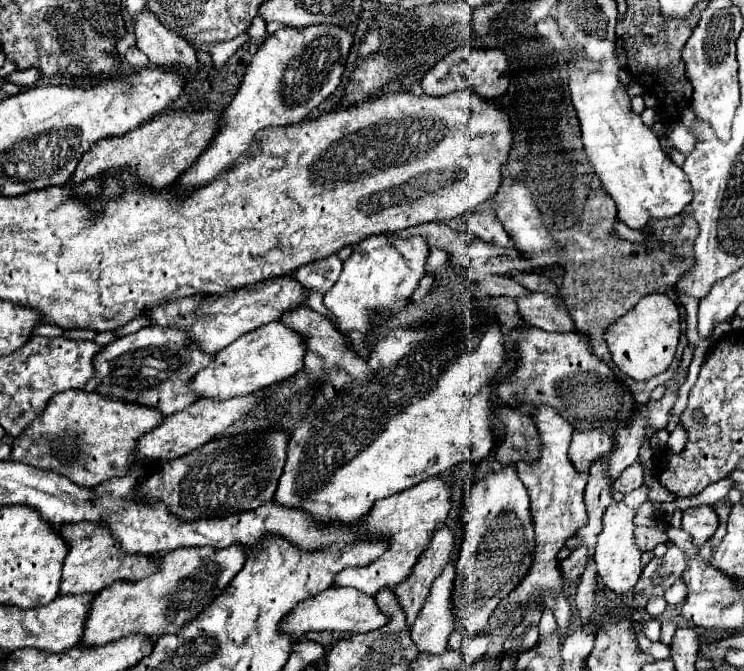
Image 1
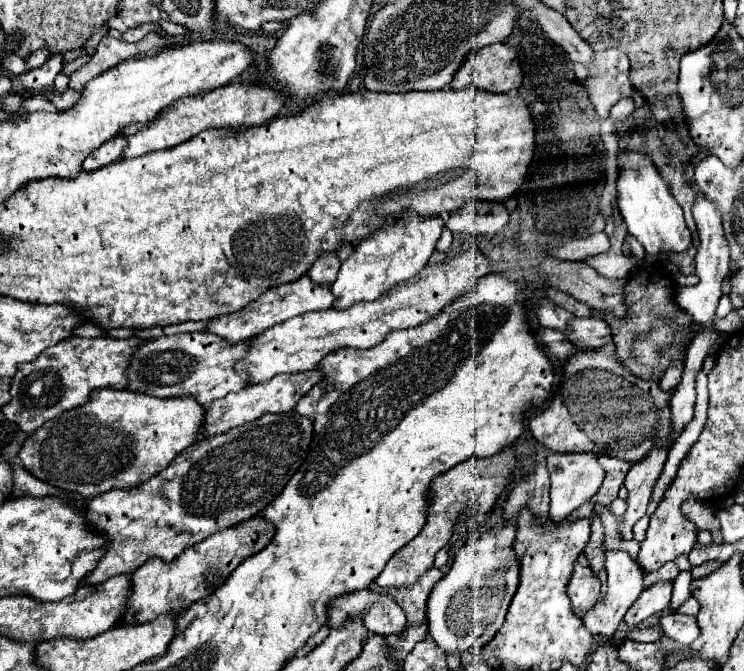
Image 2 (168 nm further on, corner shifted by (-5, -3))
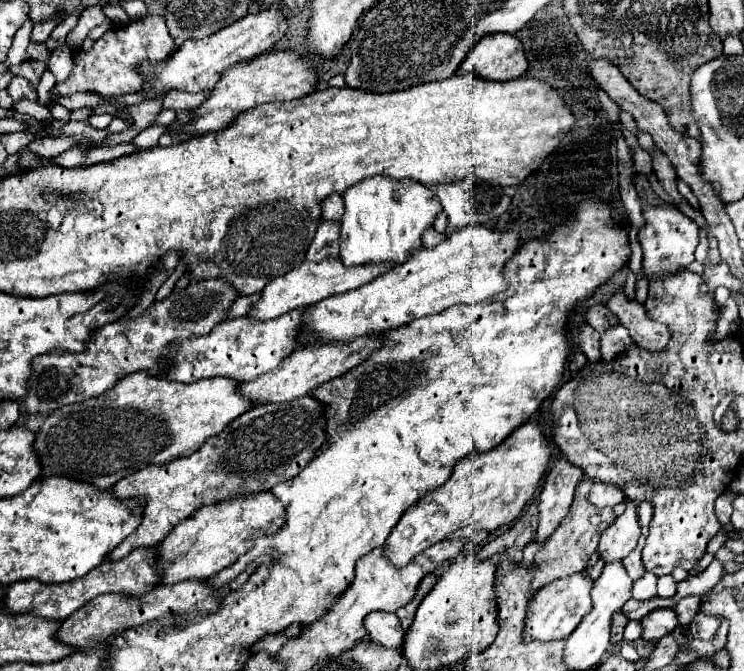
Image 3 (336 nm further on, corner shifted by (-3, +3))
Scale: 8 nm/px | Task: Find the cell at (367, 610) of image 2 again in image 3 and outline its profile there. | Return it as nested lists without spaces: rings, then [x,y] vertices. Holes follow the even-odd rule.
[[[370,612],[364,618],[364,626],[370,632],[370,640],[386,646],[386,648],[400,648],[404,642],[404,630],[396,614],[388,612]]]

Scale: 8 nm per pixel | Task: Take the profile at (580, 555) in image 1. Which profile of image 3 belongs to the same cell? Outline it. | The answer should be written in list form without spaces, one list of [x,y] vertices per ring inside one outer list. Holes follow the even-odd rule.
[[[572,574],[568,578],[554,580],[552,584],[540,588],[530,602],[530,610],[526,612],[526,626],[524,626],[524,642],[552,642],[552,640],[564,640],[572,634],[572,630],[580,624],[580,620],[590,612],[590,590],[592,580],[584,574]]]

